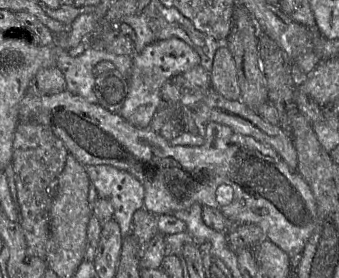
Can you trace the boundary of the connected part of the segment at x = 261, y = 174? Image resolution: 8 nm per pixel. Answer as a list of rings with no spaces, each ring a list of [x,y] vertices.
[[[68,90],[44,96],[26,93],[20,104],[19,121],[49,127],[63,141],[68,152],[84,166],[111,165],[132,174],[145,187],[144,208],[156,215],[173,214],[196,203],[215,208],[235,224],[259,226],[264,239],[285,251],[292,262],[301,256],[315,228],[316,201],[300,173],[292,170],[273,148],[251,136],[238,133],[227,125],[208,123],[202,146],[172,146],[150,127],[137,128],[119,114],[107,111],[99,104],[90,103]]]

